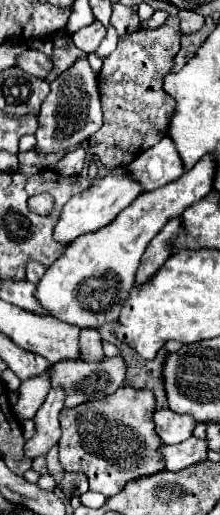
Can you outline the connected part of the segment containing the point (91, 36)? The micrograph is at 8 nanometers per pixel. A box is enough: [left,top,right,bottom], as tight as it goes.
[72,22,106,54]

